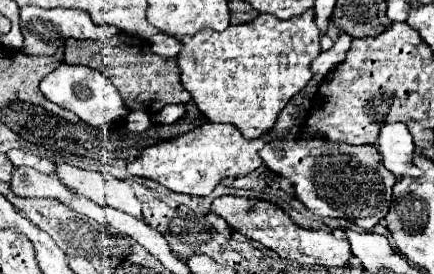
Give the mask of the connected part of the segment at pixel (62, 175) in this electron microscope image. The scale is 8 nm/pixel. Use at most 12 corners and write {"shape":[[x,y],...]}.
{"shape":[[57,163],[59,181],[99,205],[143,217],[129,183]]}

